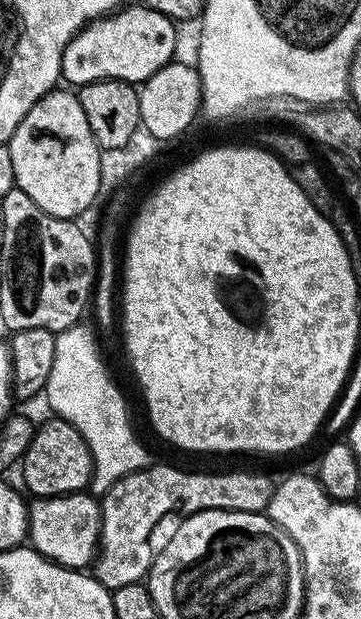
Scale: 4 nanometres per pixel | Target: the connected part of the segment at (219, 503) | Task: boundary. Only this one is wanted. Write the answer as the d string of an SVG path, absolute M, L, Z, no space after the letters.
M147 465L140 471L125 475L101 496L102 524L92 574L111 593L120 589L120 585L143 582L149 576L156 554L154 530L169 511L177 517L194 515L198 511L262 513L270 506L275 486L275 480L254 471L222 471L219 475L209 475L206 471Z

